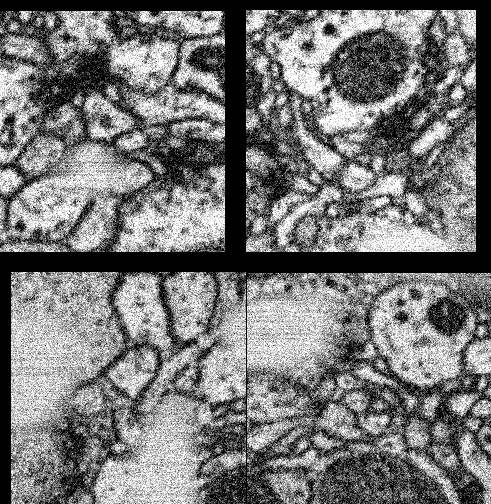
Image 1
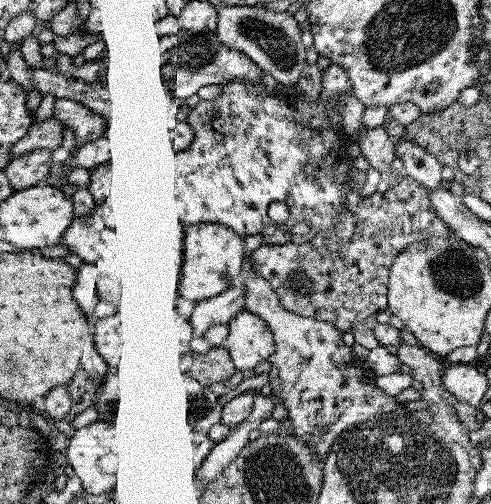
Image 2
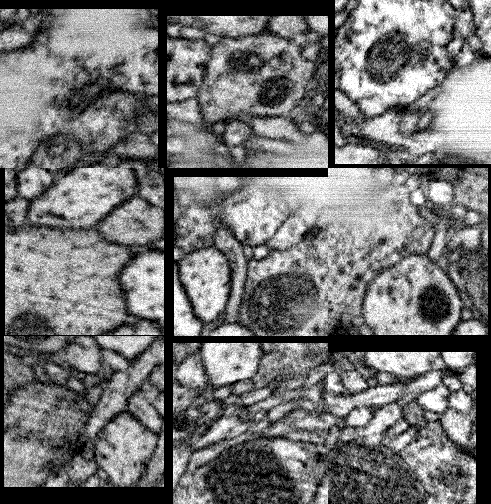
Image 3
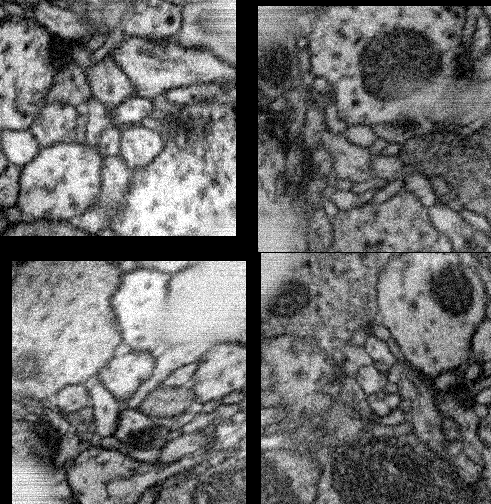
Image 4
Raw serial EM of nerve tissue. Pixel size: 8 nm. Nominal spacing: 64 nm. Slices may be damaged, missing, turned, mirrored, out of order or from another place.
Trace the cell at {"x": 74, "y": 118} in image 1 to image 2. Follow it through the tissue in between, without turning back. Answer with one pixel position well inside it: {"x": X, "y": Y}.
{"x": 48, "y": 134}

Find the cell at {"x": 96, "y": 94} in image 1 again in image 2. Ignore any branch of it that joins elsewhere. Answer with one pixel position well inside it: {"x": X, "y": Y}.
{"x": 88, "y": 127}

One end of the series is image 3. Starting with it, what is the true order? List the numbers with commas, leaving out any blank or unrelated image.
3, 1, 4, 2

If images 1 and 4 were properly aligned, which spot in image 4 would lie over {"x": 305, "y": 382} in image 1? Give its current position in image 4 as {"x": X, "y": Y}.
{"x": 323, "y": 355}

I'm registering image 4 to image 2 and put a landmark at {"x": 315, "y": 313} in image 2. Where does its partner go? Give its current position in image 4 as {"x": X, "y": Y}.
{"x": 301, "y": 327}

